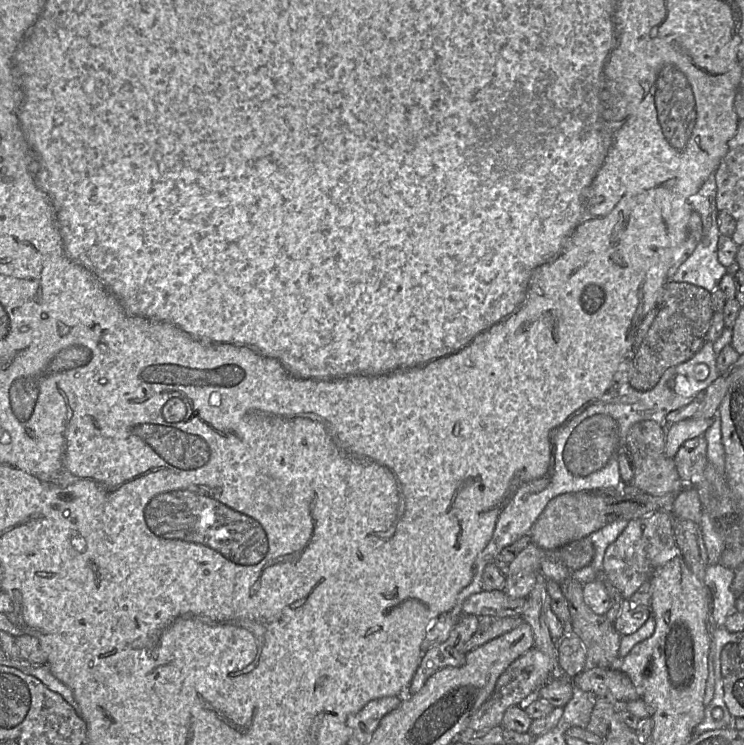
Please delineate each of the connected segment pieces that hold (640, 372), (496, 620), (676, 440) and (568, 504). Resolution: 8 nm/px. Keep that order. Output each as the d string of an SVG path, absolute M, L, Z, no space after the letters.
M667 281L658 298L654 320L632 354L628 372L630 385L639 391L651 390L670 367L698 353L706 342L714 314L711 292L686 282Z
M483 616L478 617L479 624L476 632L465 645L465 652L482 646L494 638L497 638L521 625L524 619L516 617Z
M688 418L666 426L665 454L673 458L685 441L703 436L713 421L714 418Z
M600 488L565 493L552 499L530 530L531 540L544 550L556 549L573 541L588 537L591 533L619 519L638 519L657 510L670 511L678 493L655 496L647 493L625 494L614 488Z

